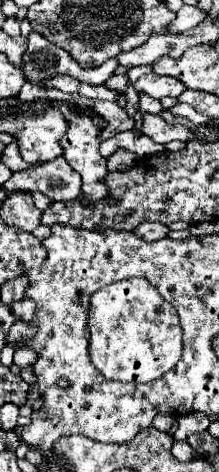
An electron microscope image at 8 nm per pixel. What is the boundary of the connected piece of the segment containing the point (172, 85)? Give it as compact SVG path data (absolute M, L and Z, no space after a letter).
M154 73L142 75L136 83L134 83L136 91L144 91L154 99L162 99L162 97L178 97L182 91L186 91L186 85L182 85L182 81L174 79L174 77L160 77Z

